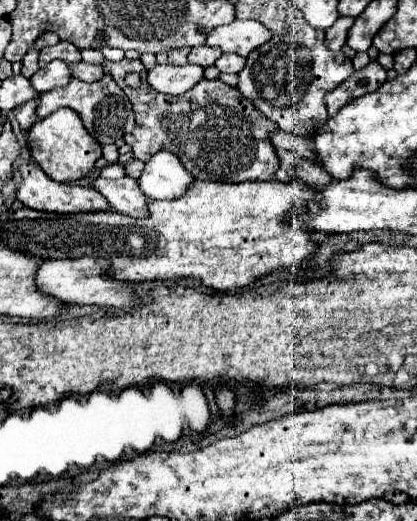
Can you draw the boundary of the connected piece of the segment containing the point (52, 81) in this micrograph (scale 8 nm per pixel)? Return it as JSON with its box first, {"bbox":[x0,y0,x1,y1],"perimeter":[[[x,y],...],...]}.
{"bbox":[30,60,72,92],"perimeter":[[[60,60],[50,62],[46,68],[40,68],[40,70],[30,78],[32,86],[34,86],[38,92],[46,92],[46,90],[58,88],[58,86],[66,86],[70,80],[72,80],[70,68],[68,68],[66,62],[60,62]]]}

